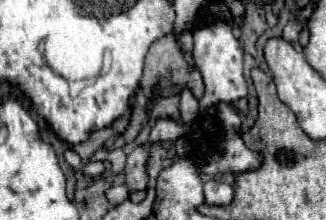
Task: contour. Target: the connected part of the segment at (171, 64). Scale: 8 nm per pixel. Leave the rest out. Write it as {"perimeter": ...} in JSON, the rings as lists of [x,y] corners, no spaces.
{"perimeter":[[[169,33],[169,35],[161,37],[161,39],[157,39],[157,41],[149,47],[149,53],[147,53],[147,57],[145,57],[143,77],[141,77],[141,91],[137,93],[137,101],[135,101],[135,109],[133,109],[133,115],[131,115],[131,123],[129,123],[127,131],[115,139],[115,147],[123,147],[125,143],[133,141],[133,139],[137,137],[137,133],[141,131],[141,127],[147,123],[145,101],[147,101],[147,97],[149,97],[149,89],[151,89],[155,83],[161,83],[161,87],[179,85],[179,87],[185,87],[185,89],[189,89],[189,91],[195,87],[195,67],[189,67],[189,65],[187,65],[185,53],[181,51],[175,33]]]}

